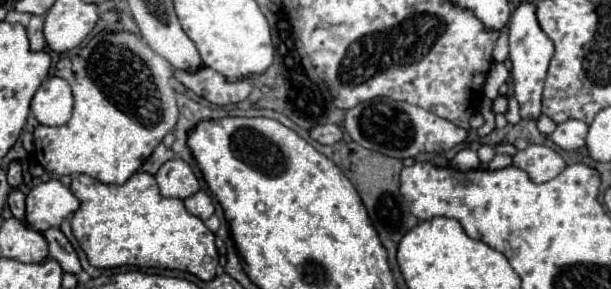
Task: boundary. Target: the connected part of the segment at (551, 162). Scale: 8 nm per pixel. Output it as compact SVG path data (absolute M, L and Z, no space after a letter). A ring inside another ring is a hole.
M529 145L523 151L517 151L513 165L523 169L533 183L545 183L555 179L563 169L565 161L557 151L545 145Z

